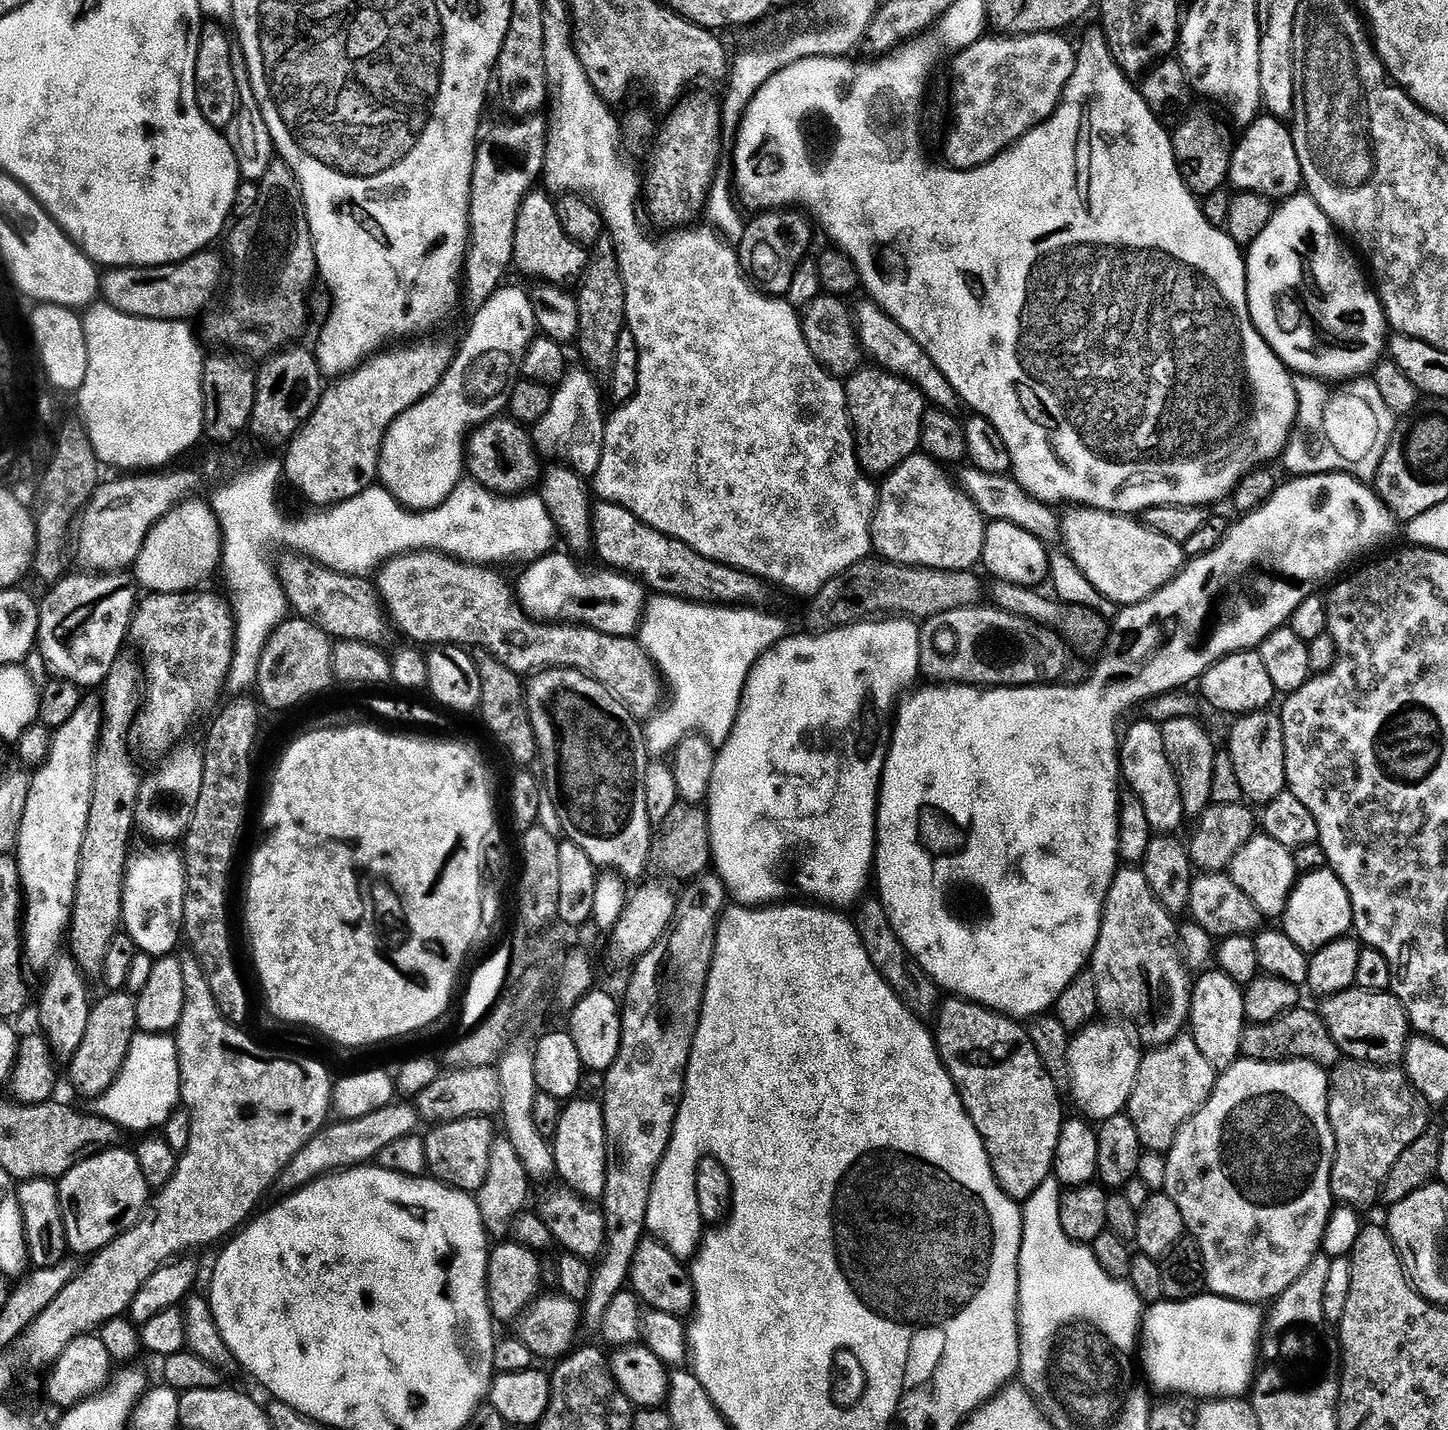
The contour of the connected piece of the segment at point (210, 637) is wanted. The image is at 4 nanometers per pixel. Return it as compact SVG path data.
M195 591L158 592L148 594L137 603L132 618L130 640L140 647L142 672L146 677L146 695L142 700L140 715L132 725L131 739L134 748L148 760L159 761L166 750L171 750L185 739L192 719L204 712L224 692L228 672L235 656L236 617L233 609L216 596L195 596Z

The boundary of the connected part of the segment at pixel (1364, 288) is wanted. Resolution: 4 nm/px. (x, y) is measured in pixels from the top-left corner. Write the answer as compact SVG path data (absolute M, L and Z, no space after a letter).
M1297 194L1273 211L1266 230L1258 234L1246 252L1248 309L1261 338L1293 373L1323 382L1367 377L1385 355L1386 341L1390 336L1388 315L1384 313L1380 297L1361 261L1344 252L1343 242L1328 215L1317 206L1311 195Z

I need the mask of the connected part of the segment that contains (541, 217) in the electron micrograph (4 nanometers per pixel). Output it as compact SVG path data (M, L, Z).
M533 190L522 202L522 210L518 214L516 227L515 253L513 263L524 274L536 276L538 280L546 281L551 285L570 288L577 285L585 275L587 261L582 261L586 252L568 236L563 229L557 212L557 201L547 191Z

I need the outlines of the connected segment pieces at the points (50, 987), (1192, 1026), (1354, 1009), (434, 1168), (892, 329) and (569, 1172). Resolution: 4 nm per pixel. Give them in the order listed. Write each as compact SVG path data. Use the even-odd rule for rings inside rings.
M70 954L55 956L46 969L46 976L38 1008L38 1018L41 1026L39 1029L43 1032L57 1059L68 1062L82 1044L86 1026L88 1026L88 1018L92 1007L92 997L90 998L88 988L90 982L83 968Z
M1219 968L1207 969L1199 976L1192 987L1188 1023L1190 1038L1206 1056L1207 1061L1221 1072L1236 1063L1242 1054L1242 1034L1248 1024L1245 1014L1245 991L1230 975Z
M1353 986L1347 992L1323 997L1321 1004L1324 1005L1318 1008L1318 1015L1324 1020L1324 1025L1328 1028L1328 1033L1332 1035L1337 1049L1347 1059L1361 1060L1363 1064L1384 1064L1387 1061L1392 1066L1399 1065L1403 1061L1403 1047L1397 1046L1389 1056L1387 1050L1384 1049L1383 1028L1387 1024L1390 1031L1397 1032L1400 1036L1406 1035L1407 1037L1410 1032L1404 1003L1391 991L1371 992Z
M469 1114L454 1119L448 1123L437 1123L432 1133L424 1136L424 1145L426 1146L426 1162L428 1163L428 1172L443 1184L449 1184L451 1188L457 1188L459 1192L475 1194L486 1182L486 1174L490 1170L490 1146L498 1138L498 1128L491 1124L493 1122L487 1115Z
M864 298L864 301L854 308L854 321L863 351L869 357L872 355L876 359L873 361L879 367L911 380L924 393L925 401L929 405L945 410L955 409L958 397L952 383L941 374L936 364L930 363L924 347L909 332L902 330L902 326L898 326L898 322L890 318L890 314L883 312L871 298Z
M580 1100L569 1101L559 1120L556 1134L552 1136L553 1152L555 1154L555 1173L567 1187L573 1189L587 1201L596 1202L603 1199L607 1164L610 1161L610 1133L605 1130L605 1114L599 1101Z

